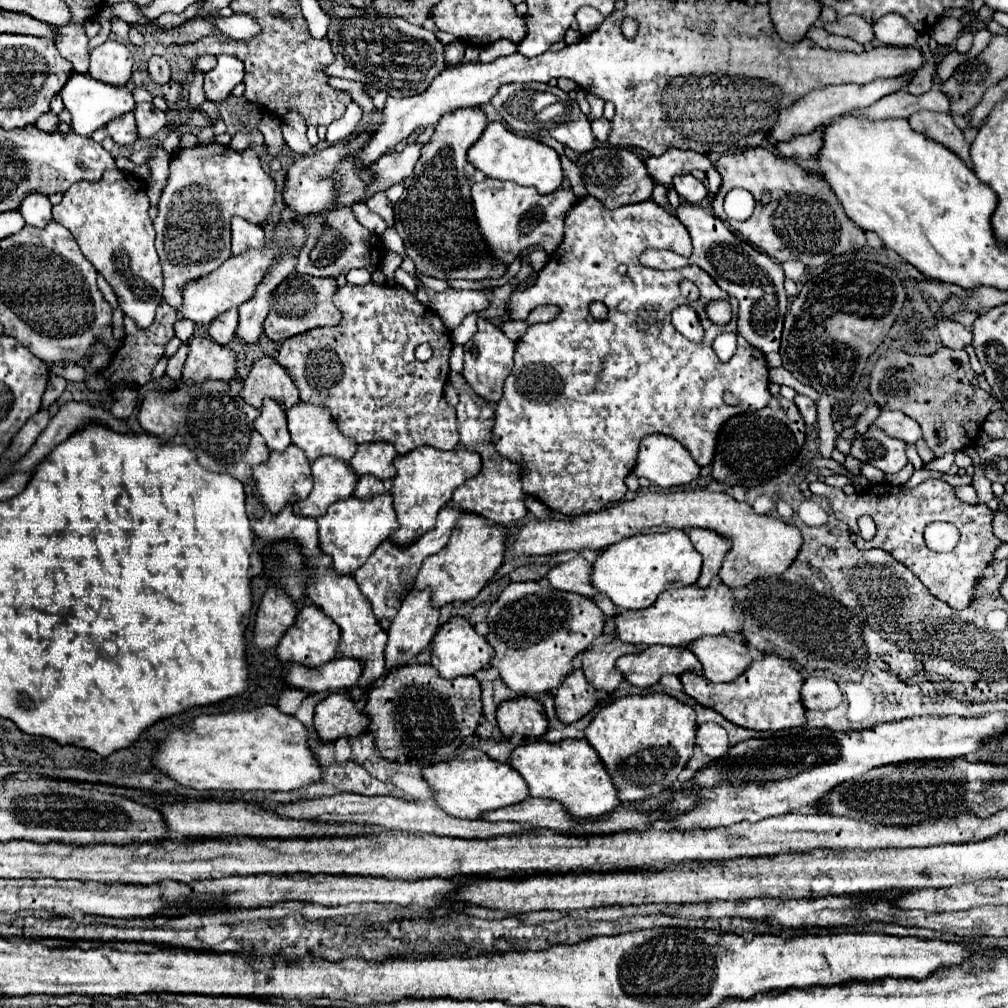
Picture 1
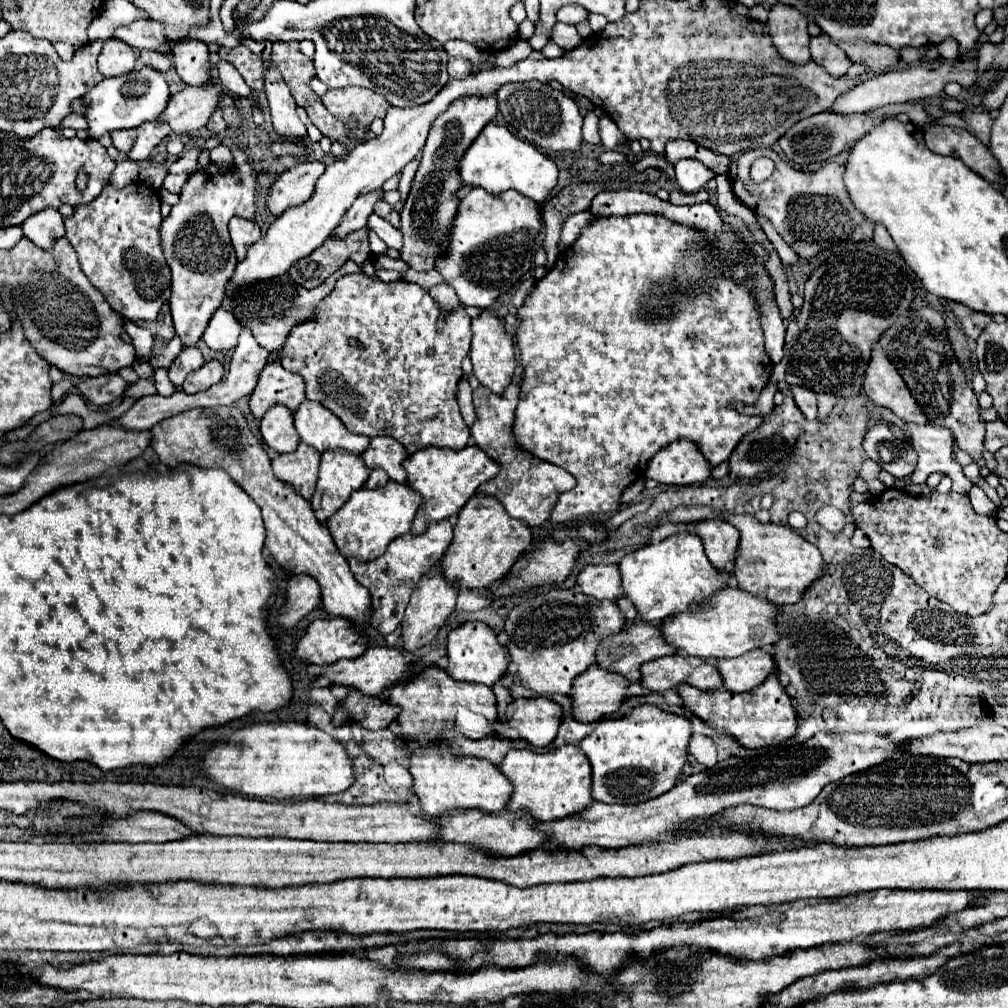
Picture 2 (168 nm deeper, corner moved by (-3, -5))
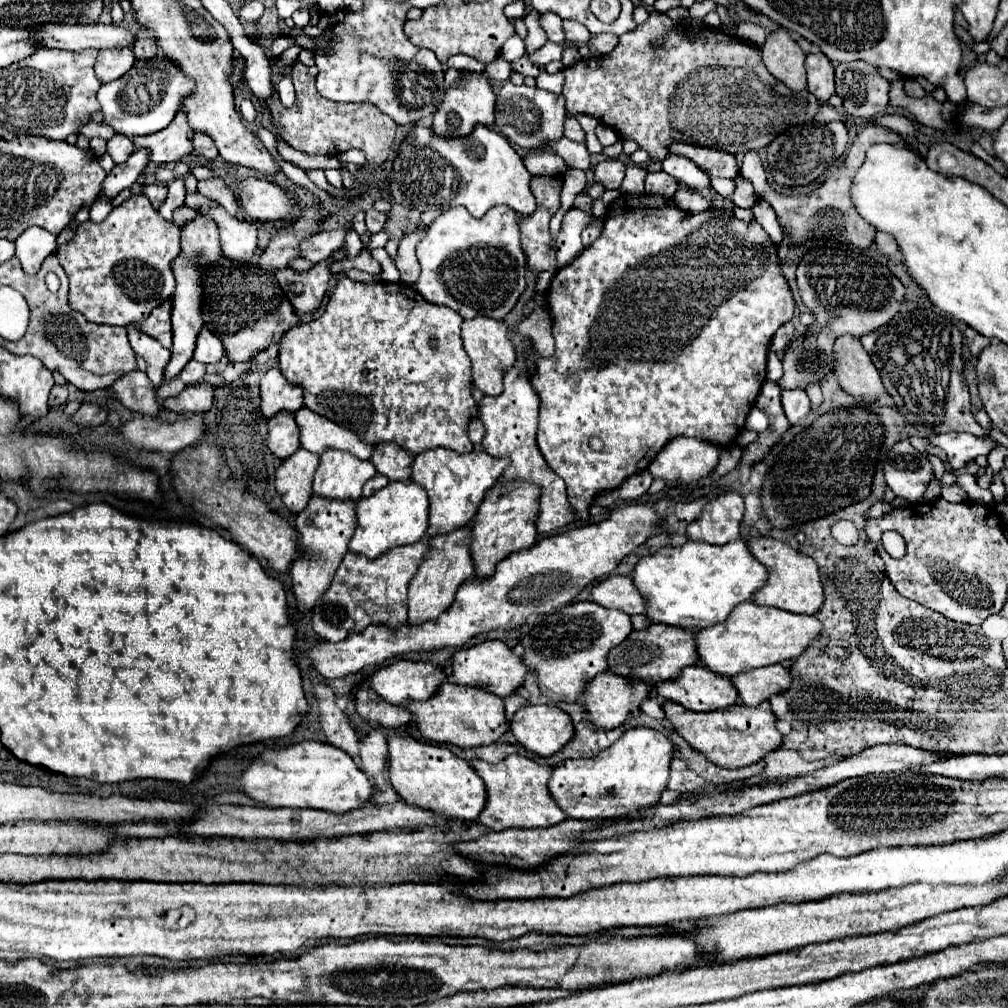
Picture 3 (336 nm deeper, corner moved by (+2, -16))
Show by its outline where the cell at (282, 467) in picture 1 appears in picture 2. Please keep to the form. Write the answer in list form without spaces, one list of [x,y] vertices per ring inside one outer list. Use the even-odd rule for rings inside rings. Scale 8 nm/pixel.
[[[301,443],[293,453],[279,455],[273,459],[273,473],[281,479],[287,481],[303,495],[307,501],[315,493],[317,485],[317,471],[319,471],[319,453],[311,449],[309,445]]]

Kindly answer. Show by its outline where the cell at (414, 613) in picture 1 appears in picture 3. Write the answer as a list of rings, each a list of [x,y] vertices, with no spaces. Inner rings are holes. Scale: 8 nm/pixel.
[[[464,526],[462,530],[454,530],[450,534],[438,534],[428,540],[428,554],[418,566],[416,576],[410,580],[408,590],[408,620],[410,624],[420,624],[426,620],[438,618],[444,610],[448,610],[450,602],[454,602],[456,590],[464,580],[474,576],[474,562],[472,562],[472,530]]]

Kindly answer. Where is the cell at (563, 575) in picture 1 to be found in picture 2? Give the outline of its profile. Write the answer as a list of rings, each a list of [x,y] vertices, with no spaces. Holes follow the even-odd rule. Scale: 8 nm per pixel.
[[[585,565],[577,575],[577,587],[595,599],[617,601],[623,597],[617,565]]]

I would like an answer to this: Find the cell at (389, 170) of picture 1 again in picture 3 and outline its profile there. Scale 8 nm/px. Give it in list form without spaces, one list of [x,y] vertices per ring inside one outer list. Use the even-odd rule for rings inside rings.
[[[342,226],[330,232],[318,232],[318,236],[312,236],[310,240],[302,242],[302,258],[310,260],[312,264],[324,262],[330,258],[334,250],[338,250],[344,244],[344,238],[352,226]]]

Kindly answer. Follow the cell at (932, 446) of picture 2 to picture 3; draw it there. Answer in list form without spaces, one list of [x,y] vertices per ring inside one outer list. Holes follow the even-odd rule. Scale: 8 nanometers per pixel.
[[[948,432],[930,438],[930,444],[940,448],[948,456],[948,464],[952,468],[962,468],[968,460],[976,460],[978,456],[988,456],[990,450],[998,446],[990,434],[974,436],[968,432]]]

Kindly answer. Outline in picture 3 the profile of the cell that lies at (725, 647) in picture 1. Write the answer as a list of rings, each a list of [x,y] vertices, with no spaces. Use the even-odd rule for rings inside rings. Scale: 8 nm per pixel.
[[[782,664],[766,666],[766,668],[754,668],[748,672],[742,672],[732,678],[734,686],[738,688],[740,700],[748,706],[758,706],[760,702],[768,700],[774,694],[782,694],[790,688],[792,676],[790,670]]]

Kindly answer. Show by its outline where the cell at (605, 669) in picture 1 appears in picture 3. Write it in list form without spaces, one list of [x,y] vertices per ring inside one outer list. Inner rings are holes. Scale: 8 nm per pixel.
[[[652,624],[646,630],[634,630],[618,648],[608,654],[610,670],[618,676],[638,676],[652,684],[674,680],[680,676],[682,668],[700,662],[694,638],[694,632],[684,628],[670,628],[666,624]]]

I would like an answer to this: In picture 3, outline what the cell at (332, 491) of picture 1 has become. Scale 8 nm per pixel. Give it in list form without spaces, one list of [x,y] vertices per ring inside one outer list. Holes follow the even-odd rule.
[[[326,450],[314,474],[314,494],[330,498],[358,500],[362,486],[376,474],[374,464],[358,460],[350,452]]]

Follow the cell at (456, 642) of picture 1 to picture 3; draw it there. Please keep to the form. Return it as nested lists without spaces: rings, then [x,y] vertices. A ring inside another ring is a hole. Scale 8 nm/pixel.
[[[486,640],[486,642],[478,644],[478,646],[464,648],[464,650],[456,652],[454,660],[452,660],[452,670],[454,670],[452,680],[456,684],[484,686],[484,688],[490,688],[490,692],[500,696],[500,698],[516,692],[524,684],[524,678],[528,674],[528,668],[522,662],[522,658],[516,656],[510,650],[510,646],[500,642],[500,640]]]

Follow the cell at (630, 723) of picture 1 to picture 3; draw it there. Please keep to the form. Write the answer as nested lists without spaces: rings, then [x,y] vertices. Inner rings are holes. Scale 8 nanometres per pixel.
[[[644,726],[632,728],[594,758],[564,760],[554,766],[548,790],[568,818],[606,820],[628,816],[660,798],[670,776],[672,756],[674,746],[662,732]]]

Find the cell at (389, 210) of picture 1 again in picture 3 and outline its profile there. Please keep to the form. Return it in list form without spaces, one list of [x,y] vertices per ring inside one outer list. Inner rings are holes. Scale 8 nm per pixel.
[[[370,208],[370,210],[366,212],[366,228],[368,228],[368,232],[372,232],[372,234],[380,232],[380,230],[384,228],[384,224],[386,224],[388,218],[390,218],[388,212],[378,212],[378,210]]]

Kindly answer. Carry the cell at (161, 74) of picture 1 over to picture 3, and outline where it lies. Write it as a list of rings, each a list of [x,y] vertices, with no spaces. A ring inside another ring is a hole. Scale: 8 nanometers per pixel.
[[[138,28],[134,34],[134,54],[136,58],[150,58],[156,56],[156,42],[154,36],[150,36],[150,32],[146,32],[144,28]]]

